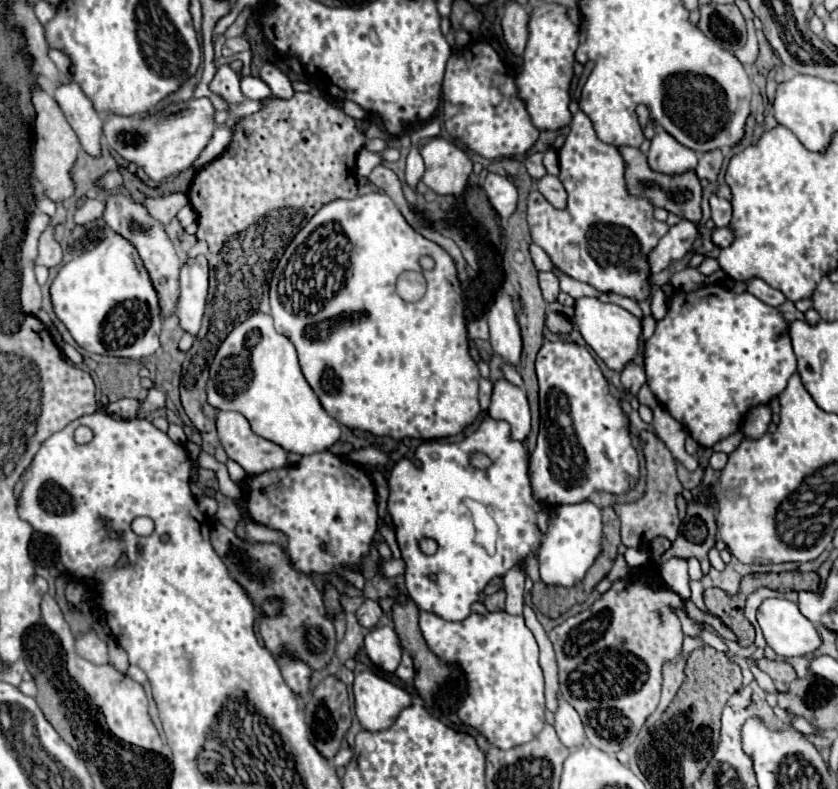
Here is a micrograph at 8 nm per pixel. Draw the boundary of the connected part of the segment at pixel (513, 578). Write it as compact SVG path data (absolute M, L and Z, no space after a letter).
M514 566L504 576L504 592L506 592L506 612L520 616L522 614L522 594L524 594L524 570L522 570L522 566Z

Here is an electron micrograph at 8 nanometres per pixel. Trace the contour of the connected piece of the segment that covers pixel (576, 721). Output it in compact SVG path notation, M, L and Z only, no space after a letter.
M558 696L558 708L554 712L554 728L560 742L566 748L576 748L586 742L578 712L574 712L574 708L570 708L570 704L566 704L562 696Z

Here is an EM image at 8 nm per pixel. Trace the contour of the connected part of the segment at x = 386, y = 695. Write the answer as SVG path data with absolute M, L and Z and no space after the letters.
M360 672L353 682L355 714L364 730L386 730L394 724L402 708L412 704L412 698L400 686L372 674Z

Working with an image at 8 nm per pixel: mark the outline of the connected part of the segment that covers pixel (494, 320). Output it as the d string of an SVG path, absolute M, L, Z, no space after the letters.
M496 294L490 310L488 310L488 326L490 326L490 344L492 350L502 356L508 364L516 366L522 352L520 326L514 312L514 300L510 294Z

